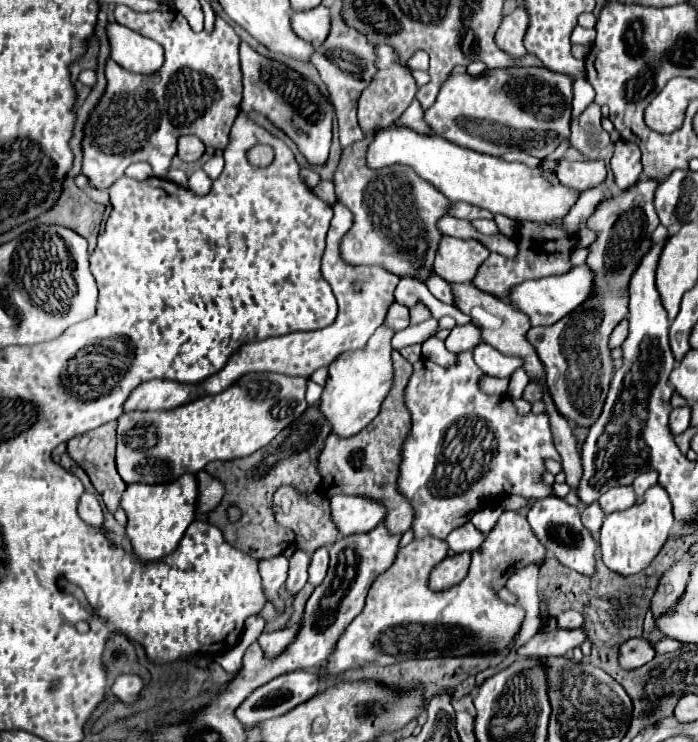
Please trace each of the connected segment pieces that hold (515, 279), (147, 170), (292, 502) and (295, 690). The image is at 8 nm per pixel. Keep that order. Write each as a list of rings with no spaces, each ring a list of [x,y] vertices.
[[[527,222],[528,224],[528,240],[520,240],[522,238],[523,228],[520,227],[517,233],[517,246],[519,246],[519,254],[515,260],[509,260],[497,252],[493,252],[485,264],[481,264],[481,268],[477,270],[477,276],[473,278],[473,284],[489,294],[495,294],[499,298],[505,298],[507,292],[515,286],[521,284],[525,280],[533,280],[533,278],[543,278],[543,276],[551,276],[551,274],[563,274],[571,268],[569,264],[569,254],[575,248],[575,240],[565,240],[565,230],[555,230],[555,228],[539,228],[539,224],[535,222]]]
[[[135,162],[125,170],[125,174],[135,180],[147,180],[153,176],[153,168],[147,162]]]
[[[281,486],[273,496],[273,512],[275,512],[275,520],[281,526],[291,528],[295,532],[295,550],[305,550],[313,554],[321,546],[333,546],[335,540],[339,538],[339,532],[329,516],[329,500],[319,492],[301,498],[293,488]]]
[[[287,672],[259,686],[235,710],[241,724],[257,724],[261,720],[281,716],[293,706],[309,700],[319,690],[319,678],[309,672]]]

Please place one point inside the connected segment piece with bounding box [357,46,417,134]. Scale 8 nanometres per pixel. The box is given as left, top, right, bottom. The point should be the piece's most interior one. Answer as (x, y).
(391, 91)

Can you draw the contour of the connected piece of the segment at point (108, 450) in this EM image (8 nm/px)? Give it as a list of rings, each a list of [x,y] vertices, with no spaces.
[[[113,420],[113,422],[107,422],[99,428],[95,428],[95,430],[89,430],[85,434],[71,438],[67,444],[69,456],[87,472],[87,476],[91,478],[91,484],[101,494],[101,498],[103,498],[103,502],[111,514],[115,514],[115,510],[119,508],[121,492],[125,490],[125,482],[121,480],[121,476],[115,470],[115,440],[117,440],[115,430],[117,430],[117,422]]]

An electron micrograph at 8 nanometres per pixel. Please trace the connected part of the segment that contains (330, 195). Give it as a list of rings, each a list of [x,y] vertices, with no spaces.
[[[321,180],[315,188],[313,188],[313,192],[323,200],[323,202],[327,202],[327,204],[335,204],[335,192],[333,192],[333,182],[329,182],[329,180]]]

